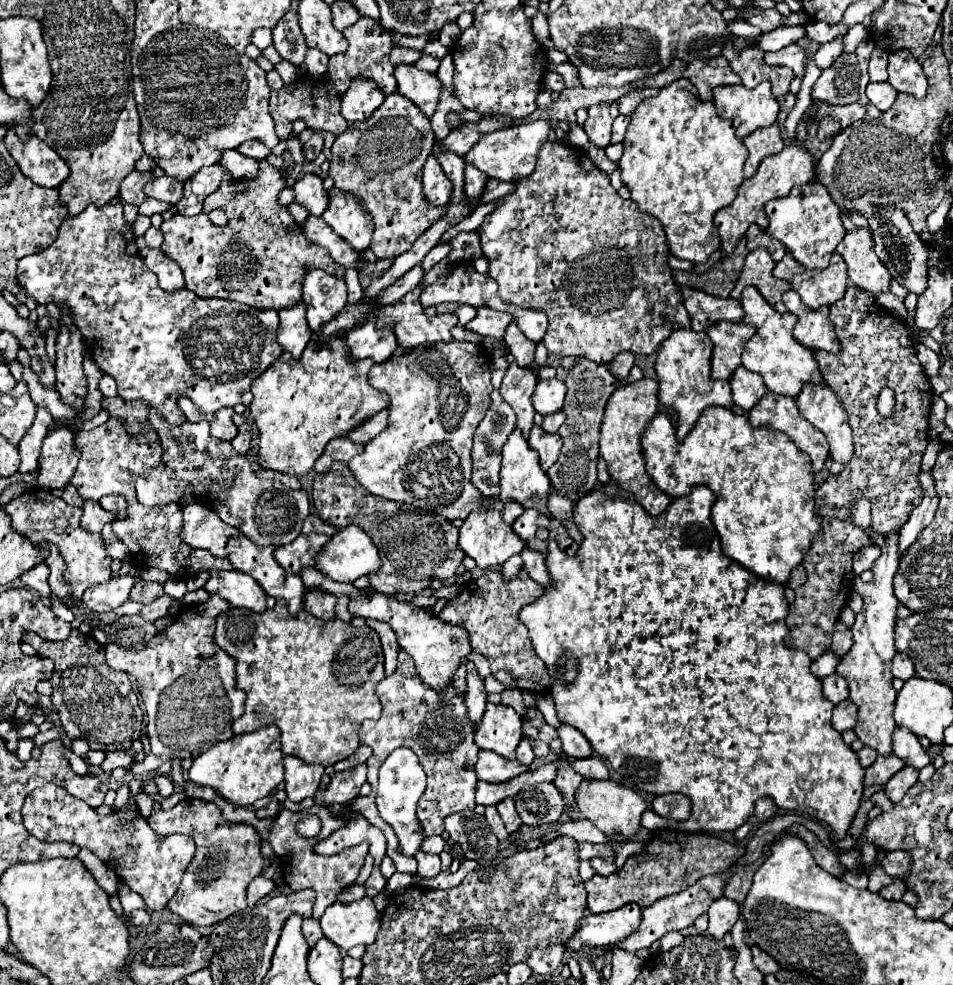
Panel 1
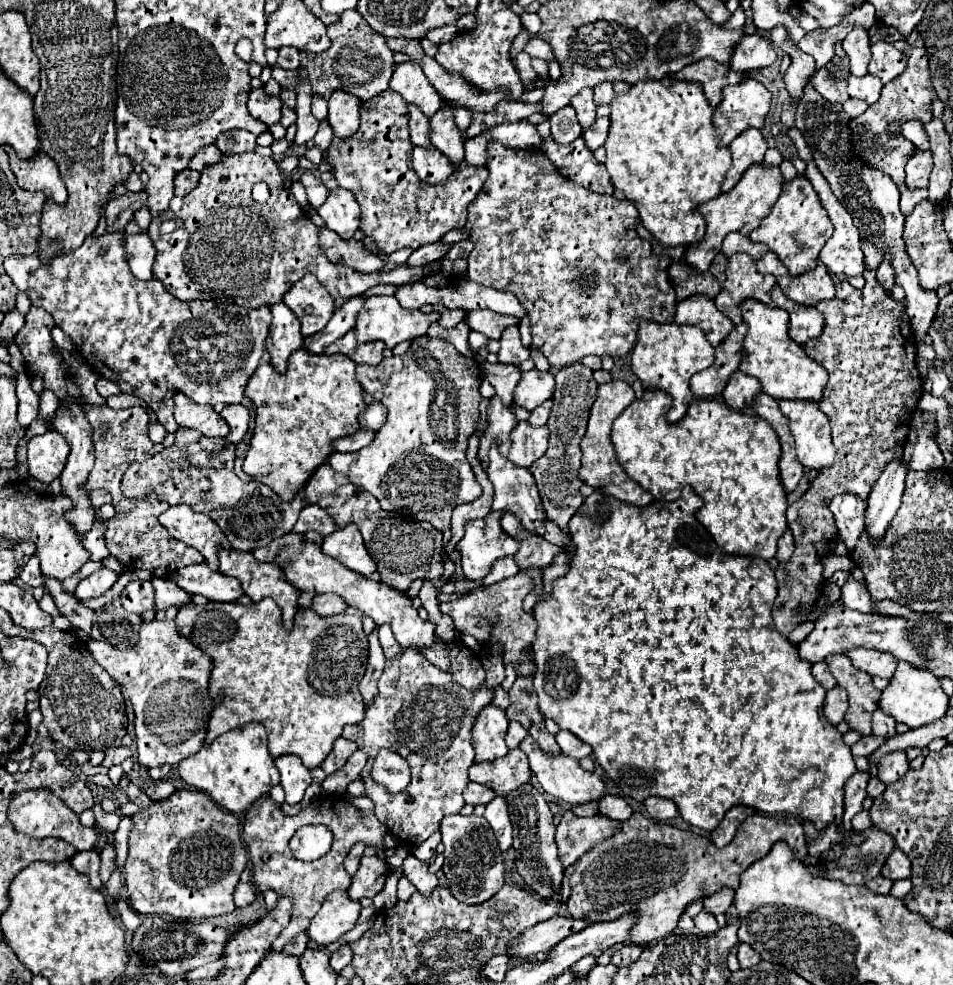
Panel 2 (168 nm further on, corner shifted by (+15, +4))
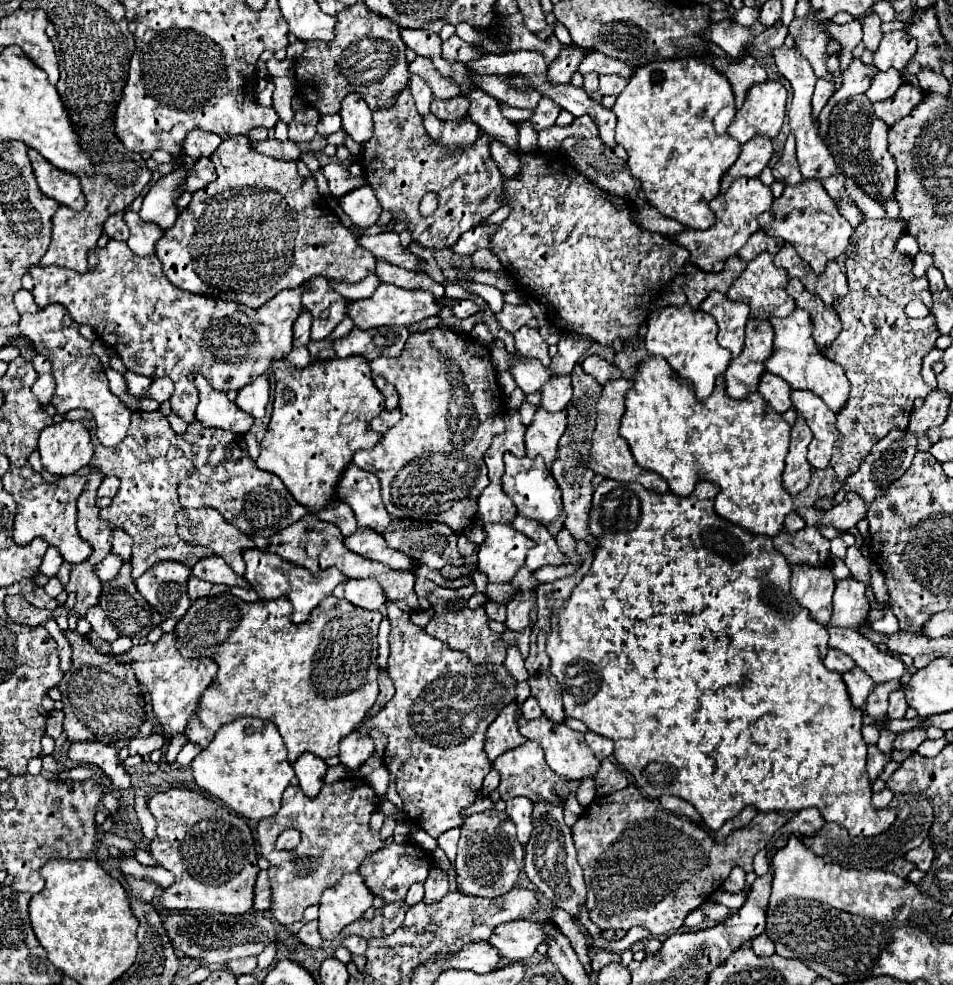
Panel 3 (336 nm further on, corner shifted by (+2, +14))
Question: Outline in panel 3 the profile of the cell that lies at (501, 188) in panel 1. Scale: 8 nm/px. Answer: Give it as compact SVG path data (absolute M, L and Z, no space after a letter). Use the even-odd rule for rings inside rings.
M406 87L398 93L390 109L374 111L374 135L362 145L360 167L364 169L366 183L376 191L380 207L390 211L394 221L408 225L412 241L426 249L444 249L500 207L498 195L502 191L502 175L496 161L490 157L490 141L492 137L482 133L466 151L440 149L426 135L422 117L410 97L410 87ZM428 191L438 193L438 209L434 215L422 217L418 203Z

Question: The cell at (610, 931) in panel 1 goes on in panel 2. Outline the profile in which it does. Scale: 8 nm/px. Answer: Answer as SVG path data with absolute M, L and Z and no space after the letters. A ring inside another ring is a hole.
M551 917L511 939L507 945L507 955L513 959L527 959L539 951L549 951L553 945L557 945L571 933L581 931L587 925L591 925L591 921L587 919L579 921L573 917Z

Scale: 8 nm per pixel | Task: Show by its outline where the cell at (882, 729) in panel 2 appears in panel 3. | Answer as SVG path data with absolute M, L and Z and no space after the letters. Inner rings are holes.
M902 687L894 693L890 693L890 707L888 707L888 717L890 719L902 719L906 715L906 709L908 709L908 703L904 699L904 693L902 693Z

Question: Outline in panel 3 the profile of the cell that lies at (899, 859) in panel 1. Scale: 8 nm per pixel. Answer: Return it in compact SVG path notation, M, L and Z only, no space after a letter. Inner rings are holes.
M924 841L920 847L906 853L906 861L914 863L920 871L928 871L932 865L932 859L934 859L934 851L930 847L930 841Z

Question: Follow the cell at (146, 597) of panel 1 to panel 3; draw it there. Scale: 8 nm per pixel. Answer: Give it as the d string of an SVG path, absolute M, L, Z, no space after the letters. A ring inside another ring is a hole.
M162 561L152 565L142 577L136 579L140 595L162 615L180 619L190 607L186 579L190 569L176 561Z

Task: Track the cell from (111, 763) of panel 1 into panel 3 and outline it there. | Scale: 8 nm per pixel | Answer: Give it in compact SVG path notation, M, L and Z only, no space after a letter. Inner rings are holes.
M152 733L152 735L148 735L148 737L136 737L136 739L132 739L132 741L128 743L128 751L130 751L130 755L142 755L142 757L144 757L144 755L160 749L162 745L164 745L162 735Z

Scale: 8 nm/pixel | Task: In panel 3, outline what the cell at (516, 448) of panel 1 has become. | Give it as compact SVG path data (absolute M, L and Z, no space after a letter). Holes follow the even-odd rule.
M506 453L504 463L506 463L506 471L502 475L502 489L514 501L518 513L528 517L528 519L534 519L534 521L542 523L552 535L556 535L564 527L564 509L562 509L560 489L554 481L550 469L542 461L542 457L530 459L526 455L514 457L512 453Z

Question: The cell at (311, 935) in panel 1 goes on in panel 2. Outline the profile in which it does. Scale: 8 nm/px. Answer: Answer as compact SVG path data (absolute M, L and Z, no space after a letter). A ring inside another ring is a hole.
M303 933L303 935L297 935L297 937L293 937L287 945L285 945L285 949L283 949L283 953L287 953L287 955L301 955L307 947L305 947L305 943L307 943L307 935Z

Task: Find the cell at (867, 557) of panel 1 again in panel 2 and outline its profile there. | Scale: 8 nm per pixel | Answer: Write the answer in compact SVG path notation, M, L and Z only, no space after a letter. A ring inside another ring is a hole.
M855 493L837 495L829 503L829 511L835 515L839 535L845 541L849 551L853 551L859 531L865 529L865 523L863 523L865 507L867 507L867 501L859 499L859 495L855 495Z

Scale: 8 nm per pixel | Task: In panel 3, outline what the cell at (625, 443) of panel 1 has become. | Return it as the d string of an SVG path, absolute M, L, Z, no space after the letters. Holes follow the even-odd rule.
M624 377L614 379L614 381L610 381L610 383L604 385L602 395L598 399L596 429L594 429L594 435L592 435L592 453L590 453L588 467L594 473L600 473L606 479L614 479L614 481L636 481L636 483L644 485L646 489L650 489L650 491L668 493L668 483L658 473L646 471L646 469L642 469L642 467L636 465L636 461L634 461L634 457L630 453L630 447L628 447L626 439L622 439L620 433L618 433L620 419L624 415L624 399L626 399L626 393L630 391L630 387L634 387L632 381L630 379L624 379Z

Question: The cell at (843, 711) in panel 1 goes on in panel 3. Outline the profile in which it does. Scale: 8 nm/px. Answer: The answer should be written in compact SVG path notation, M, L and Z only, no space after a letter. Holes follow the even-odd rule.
M854 667L852 671L844 673L842 679L844 679L846 687L848 687L848 695L850 695L852 705L854 705L856 709L860 709L860 707L864 705L866 697L870 695L870 691L874 689L874 681L872 681L872 677L870 677L866 671Z

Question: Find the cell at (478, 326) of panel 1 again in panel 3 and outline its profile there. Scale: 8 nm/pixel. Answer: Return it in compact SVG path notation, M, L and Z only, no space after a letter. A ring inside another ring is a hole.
M504 303L504 309L500 313L496 313L496 319L498 323L510 331L510 333L516 333L520 327L538 327L532 311L528 305L510 305L510 303Z

